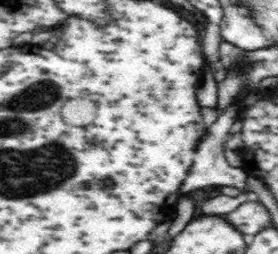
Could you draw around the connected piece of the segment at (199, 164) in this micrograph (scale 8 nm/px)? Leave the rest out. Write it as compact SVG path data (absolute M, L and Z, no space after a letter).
M239 103L225 106L221 113L218 113L217 120L208 127L208 134L205 142L201 142L201 150L197 150L197 158L193 162L193 166L189 169L189 174L185 178L185 182L181 185L182 193L189 193L199 188L221 188L231 187L237 189L238 192L249 192L249 184L247 184L248 174L242 168L235 168L229 165L227 152L224 149L224 143L227 141L229 128L238 117Z

